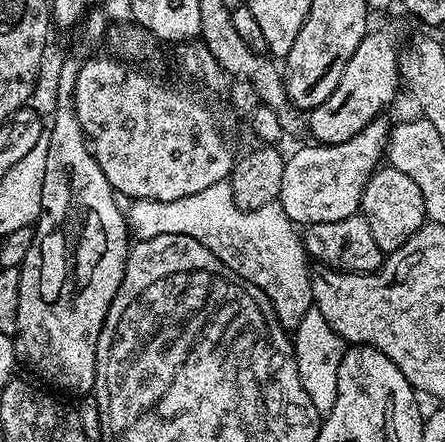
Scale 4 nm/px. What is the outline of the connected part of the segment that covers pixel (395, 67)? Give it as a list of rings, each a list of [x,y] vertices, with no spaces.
[[[370,30],[363,41],[359,41],[359,49],[351,53],[351,61],[347,61],[347,69],[343,69],[343,77],[339,77],[335,93],[331,93],[323,105],[308,112],[308,134],[313,134],[317,138],[314,140],[321,145],[342,143],[355,137],[355,133],[362,131],[372,119],[384,112],[381,110],[396,97],[400,83],[401,65],[396,37],[389,31]]]

